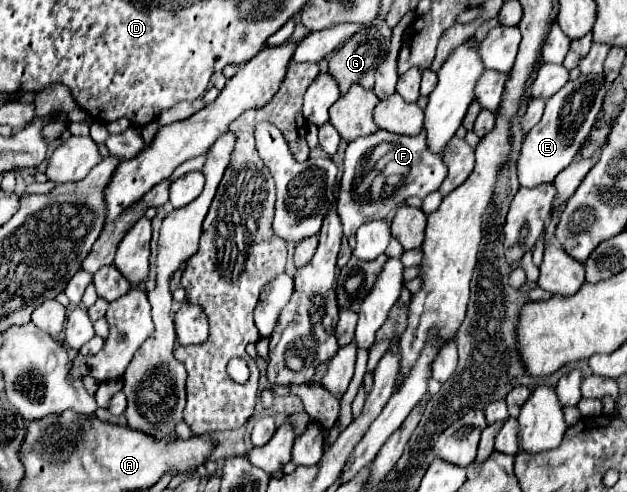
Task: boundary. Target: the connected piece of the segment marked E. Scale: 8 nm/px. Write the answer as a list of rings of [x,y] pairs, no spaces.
[[[581,74],[547,100],[545,114],[541,122],[527,132],[517,160],[517,176],[523,188],[535,188],[543,182],[553,182],[555,176],[573,162],[595,124],[607,86],[609,84],[605,82],[603,74]]]

